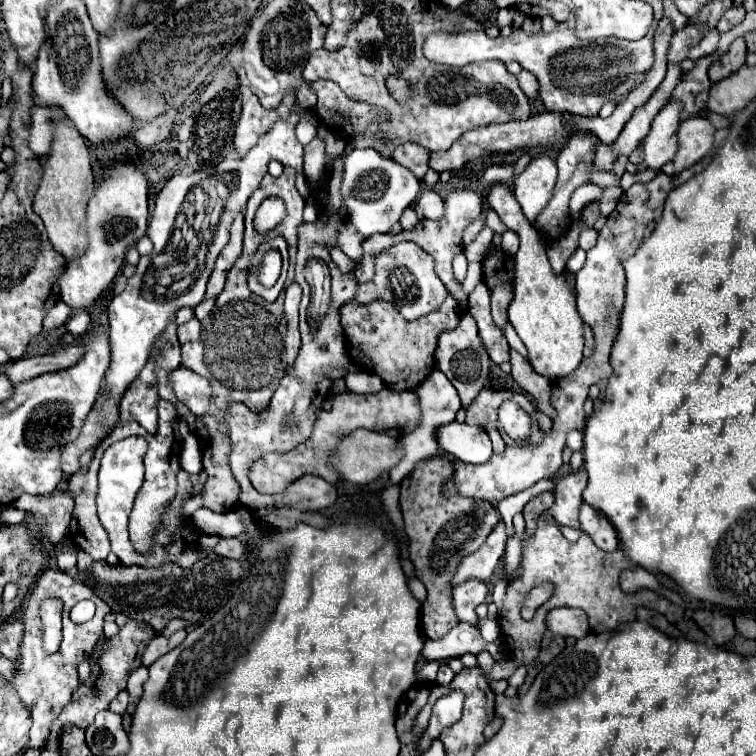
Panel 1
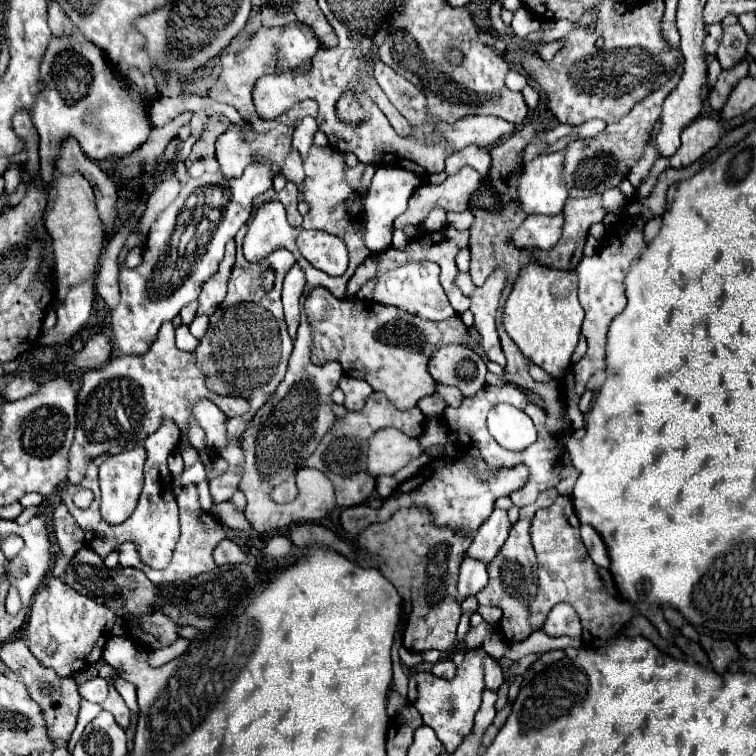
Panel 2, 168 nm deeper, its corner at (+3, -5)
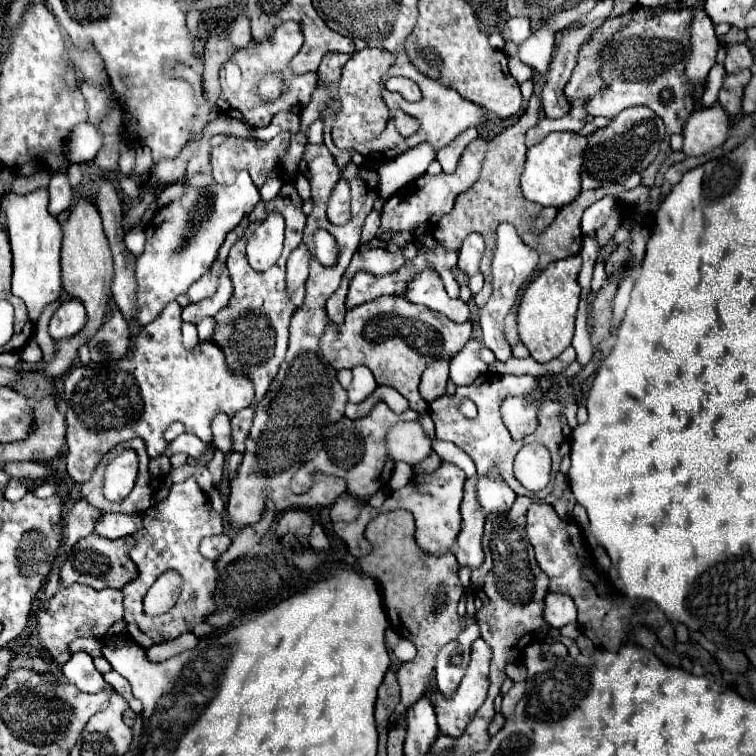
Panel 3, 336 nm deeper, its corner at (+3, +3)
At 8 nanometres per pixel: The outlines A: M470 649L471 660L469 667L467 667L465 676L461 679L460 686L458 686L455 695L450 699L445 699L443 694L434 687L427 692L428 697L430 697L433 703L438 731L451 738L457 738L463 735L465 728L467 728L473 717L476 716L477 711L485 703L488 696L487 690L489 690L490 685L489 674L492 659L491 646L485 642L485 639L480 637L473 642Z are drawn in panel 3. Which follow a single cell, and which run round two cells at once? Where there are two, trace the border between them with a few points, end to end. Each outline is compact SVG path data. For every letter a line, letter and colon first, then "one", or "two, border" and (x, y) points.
A: one

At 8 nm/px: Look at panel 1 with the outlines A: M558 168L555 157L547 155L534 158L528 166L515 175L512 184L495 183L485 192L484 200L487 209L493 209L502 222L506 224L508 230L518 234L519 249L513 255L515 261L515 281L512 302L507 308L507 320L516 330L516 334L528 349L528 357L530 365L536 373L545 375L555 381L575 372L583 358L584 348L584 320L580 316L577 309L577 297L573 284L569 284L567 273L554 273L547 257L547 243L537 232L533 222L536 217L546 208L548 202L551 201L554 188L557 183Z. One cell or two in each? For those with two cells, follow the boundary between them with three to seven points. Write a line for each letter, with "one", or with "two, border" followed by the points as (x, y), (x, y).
A: two, border (512, 184), (512, 192), (519, 204), (520, 210), (532, 222)

